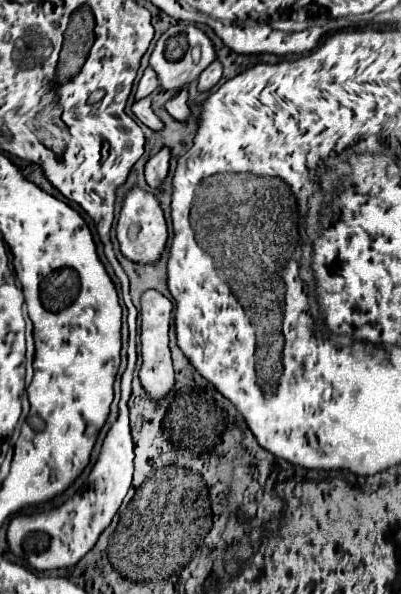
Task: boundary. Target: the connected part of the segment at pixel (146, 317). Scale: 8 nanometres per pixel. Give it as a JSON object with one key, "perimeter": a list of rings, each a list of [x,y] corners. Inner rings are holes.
{"perimeter":[[[147,290],[141,296],[141,352],[143,352],[143,366],[139,370],[139,380],[151,400],[159,400],[161,396],[169,394],[173,388],[173,366],[171,366],[171,352],[169,352],[169,324],[171,324],[173,304],[157,290]]]}

